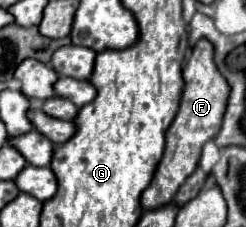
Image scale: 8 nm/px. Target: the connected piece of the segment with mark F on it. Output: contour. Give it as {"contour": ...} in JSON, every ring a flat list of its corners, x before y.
{"contour":[[201,39,193,47,191,59,187,61,187,65,183,69,183,81,185,81,185,85,183,85,177,115,175,115,171,127,165,133,163,159,159,163,157,171,155,171,155,177,153,177,151,185,141,195,141,205,143,205,143,209,149,209,149,211,165,207,173,201,177,189,197,169,203,145,209,139,213,139,221,129,221,119,223,119,223,113,225,113,227,95,229,95,229,85,213,63,213,47,211,47,209,41]]}

